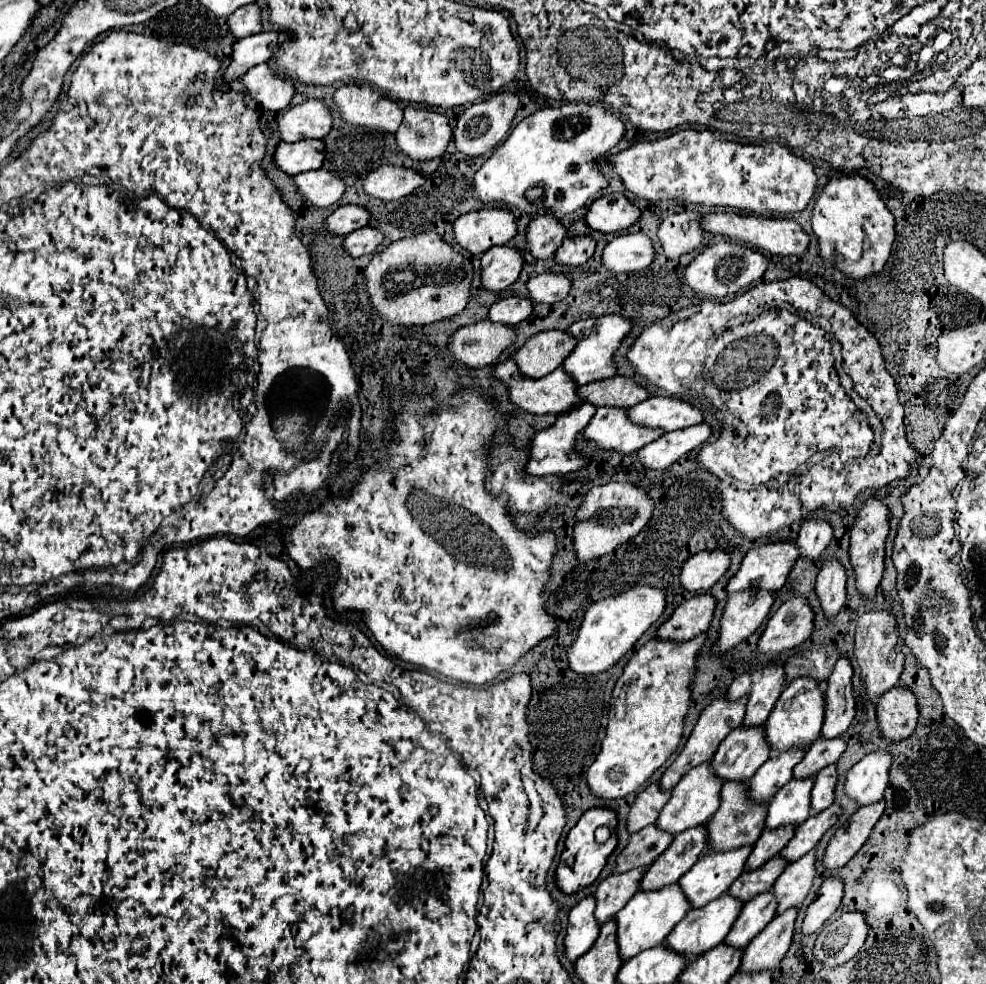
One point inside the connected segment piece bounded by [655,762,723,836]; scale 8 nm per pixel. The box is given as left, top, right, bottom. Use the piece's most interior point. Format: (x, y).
(694, 799)

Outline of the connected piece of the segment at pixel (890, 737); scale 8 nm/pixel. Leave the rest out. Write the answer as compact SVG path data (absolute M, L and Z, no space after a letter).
M897 686L877 702L877 724L881 738L895 744L909 738L917 724L917 700L911 690Z

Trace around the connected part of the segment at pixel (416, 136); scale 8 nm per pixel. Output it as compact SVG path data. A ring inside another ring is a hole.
M407 106L395 140L405 156L425 162L439 158L445 152L451 140L451 126L443 114Z

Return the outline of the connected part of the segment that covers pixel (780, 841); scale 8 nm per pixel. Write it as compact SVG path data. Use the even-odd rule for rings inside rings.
M785 826L781 830L779 828L777 830L763 830L761 838L753 844L753 850L745 862L745 872L757 870L765 862L775 858L787 846L787 842L793 838L793 832L795 832L795 826Z

